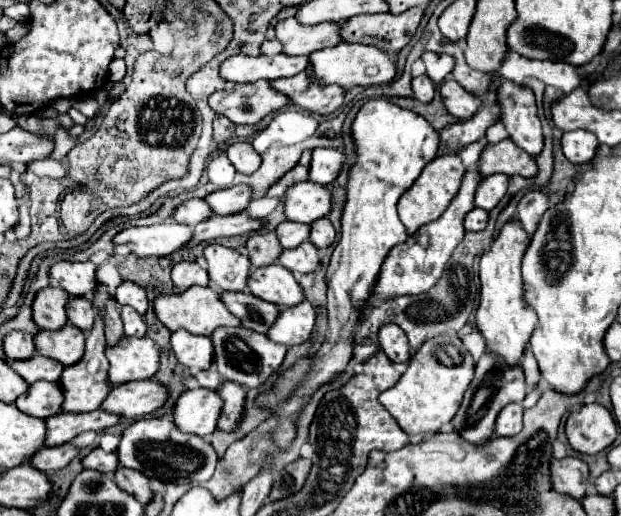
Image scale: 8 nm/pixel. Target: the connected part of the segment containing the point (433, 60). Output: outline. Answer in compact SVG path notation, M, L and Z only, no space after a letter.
M423 53L423 63L427 65L427 75L431 77L433 83L441 83L453 69L455 59L451 55L441 55L441 53Z

